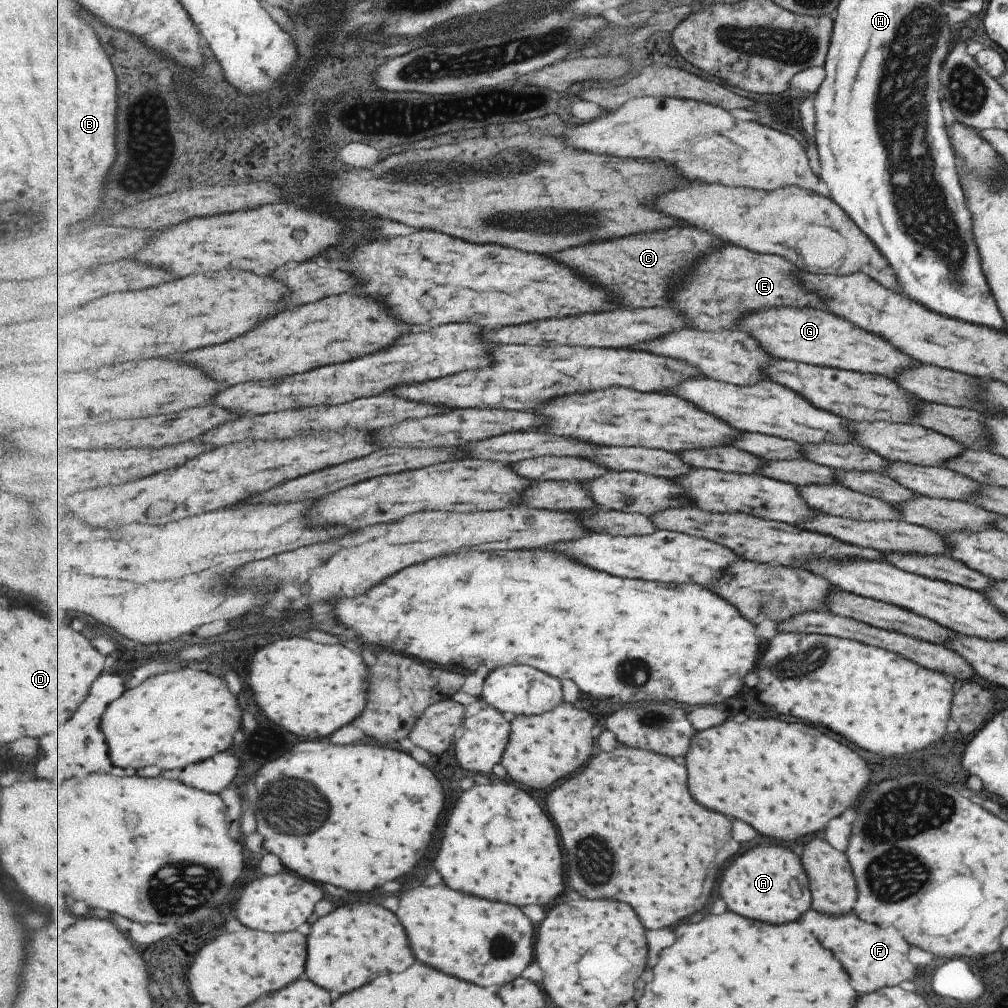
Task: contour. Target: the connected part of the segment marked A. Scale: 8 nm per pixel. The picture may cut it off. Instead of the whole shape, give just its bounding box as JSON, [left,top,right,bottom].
[719,844,814,924]

